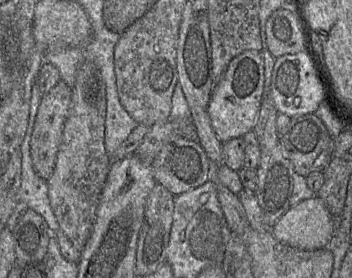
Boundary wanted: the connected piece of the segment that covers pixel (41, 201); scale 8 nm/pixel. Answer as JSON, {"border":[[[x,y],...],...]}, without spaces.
{"border":[[[36,81],[32,88],[28,126],[20,147],[22,172],[18,201],[22,208],[30,208],[40,214],[53,234],[53,232],[60,231],[60,226],[50,205],[47,181],[35,172],[30,154],[30,142],[41,97],[42,94]]]}

